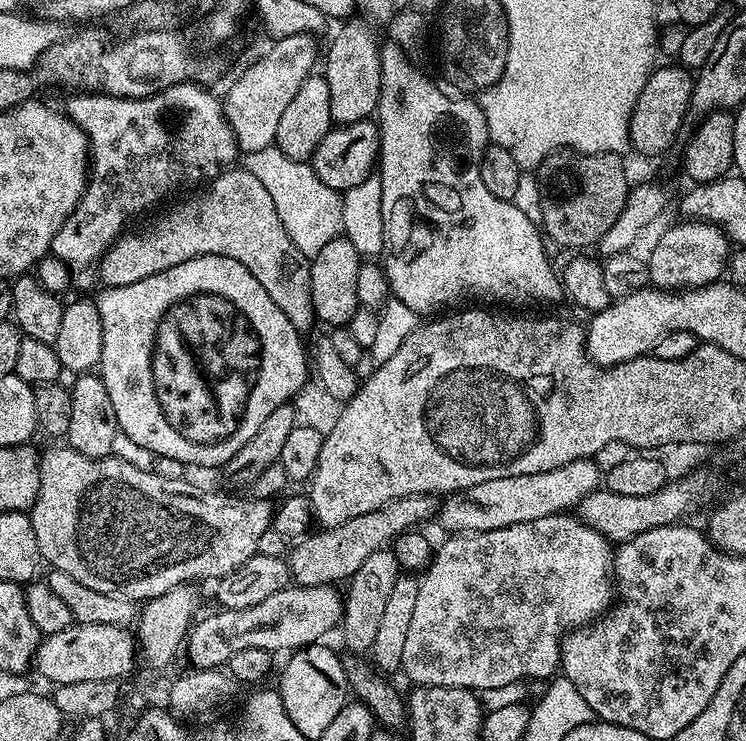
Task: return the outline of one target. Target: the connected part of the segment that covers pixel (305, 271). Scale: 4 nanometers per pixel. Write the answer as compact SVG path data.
M243 166L225 168L219 176L201 187L197 196L181 202L177 208L161 214L157 220L149 222L145 228L137 232L125 231L114 243L108 247L108 252L100 259L98 273L100 284L113 288L114 286L130 286L130 282L142 282L142 278L150 278L150 274L162 274L162 270L170 270L170 266L178 266L182 262L190 262L190 258L199 256L225 256L234 258L234 262L242 262L258 282L262 282L262 290L270 294L274 306L290 318L295 328L307 330L311 324L317 323L316 311L310 298L310 270L309 257L302 255L298 246L290 242L290 234L286 234L286 226L282 226L282 218L278 218L278 210L274 210L274 202L270 194Z

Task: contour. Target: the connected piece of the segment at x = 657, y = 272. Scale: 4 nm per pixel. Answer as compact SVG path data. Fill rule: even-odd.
M685 219L680 223L684 224L676 224L673 228L666 229L657 238L652 253L647 253L651 287L683 290L717 283L725 275L730 259L728 235L716 224L705 220Z

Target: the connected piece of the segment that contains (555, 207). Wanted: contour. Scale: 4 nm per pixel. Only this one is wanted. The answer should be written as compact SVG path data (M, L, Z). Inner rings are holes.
M557 150L545 156L540 167L535 169L534 175L540 184L542 218L539 227L551 243L553 240L564 248L576 248L572 250L588 250L591 244L592 247L599 245L602 234L606 234L606 230L610 230L610 226L618 222L618 214L622 214L628 201L630 183L628 184L628 172L624 169L624 159L618 152L581 154L571 150Z

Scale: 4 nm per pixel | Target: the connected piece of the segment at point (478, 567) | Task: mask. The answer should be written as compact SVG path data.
M561 514L538 518L534 522L506 526L502 530L485 532L465 532L447 537L444 545L437 547L432 561L419 577L418 599L414 605L414 615L410 621L410 631L406 633L406 646L402 649L400 667L403 675L408 675L413 685L433 688L471 688L485 694L491 688L508 688L519 680L544 680L557 675L560 668L560 642L562 637L573 628L585 627L605 615L614 603L614 580L612 561L614 548L607 537L598 534L590 525L581 522L575 515Z

